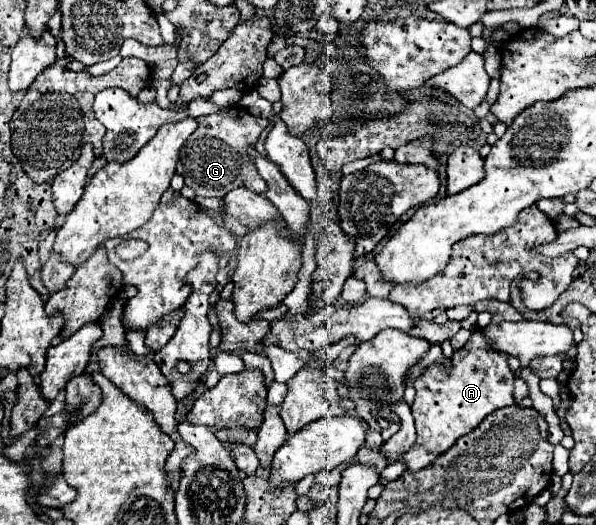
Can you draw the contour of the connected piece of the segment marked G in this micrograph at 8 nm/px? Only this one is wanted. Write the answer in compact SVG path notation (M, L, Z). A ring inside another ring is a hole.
M232 105L224 111L198 117L196 131L186 139L180 149L180 159L176 173L184 177L184 183L202 197L222 199L228 191L236 187L246 187L254 193L264 193L266 183L256 171L252 159L248 159L246 149L258 143L260 133L268 127L268 119L250 115L244 107Z

